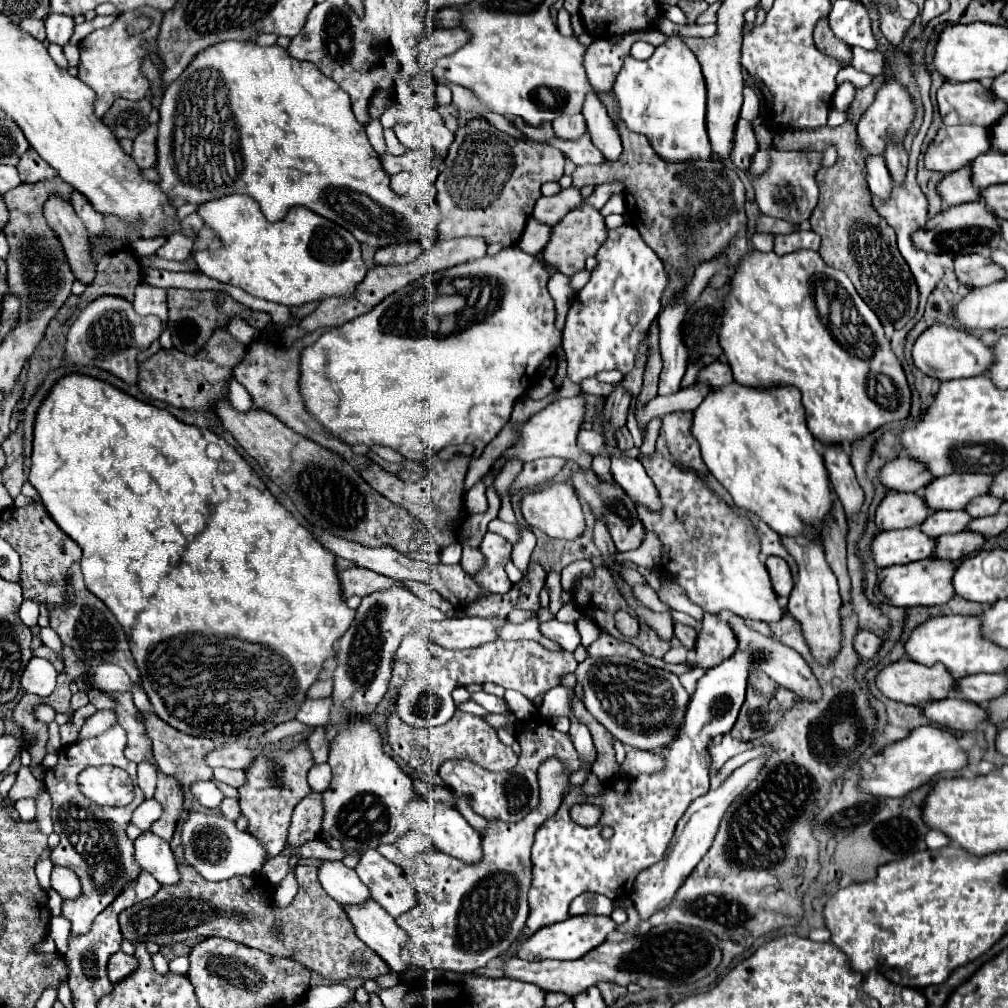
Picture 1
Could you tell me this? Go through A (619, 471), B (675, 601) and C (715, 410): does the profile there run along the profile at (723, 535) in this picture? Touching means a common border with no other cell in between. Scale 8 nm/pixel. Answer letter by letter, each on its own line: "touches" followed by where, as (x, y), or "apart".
A: touches (654, 486)
B: touches (682, 590)
C: touches (740, 511)

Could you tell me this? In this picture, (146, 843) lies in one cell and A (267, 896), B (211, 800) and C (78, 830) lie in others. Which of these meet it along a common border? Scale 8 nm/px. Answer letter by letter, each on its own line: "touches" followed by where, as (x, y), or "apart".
A: touches (178, 876)
B: apart
C: touches (134, 855)

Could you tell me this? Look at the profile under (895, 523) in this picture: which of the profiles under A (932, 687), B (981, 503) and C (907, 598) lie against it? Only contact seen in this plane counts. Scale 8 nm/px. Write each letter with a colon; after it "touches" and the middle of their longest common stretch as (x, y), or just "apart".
A: apart
B: apart
C: apart

